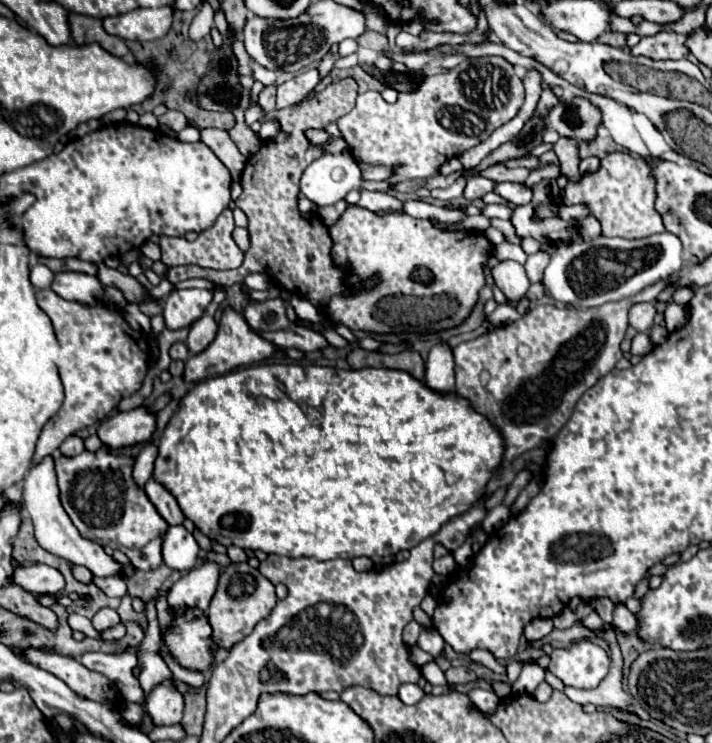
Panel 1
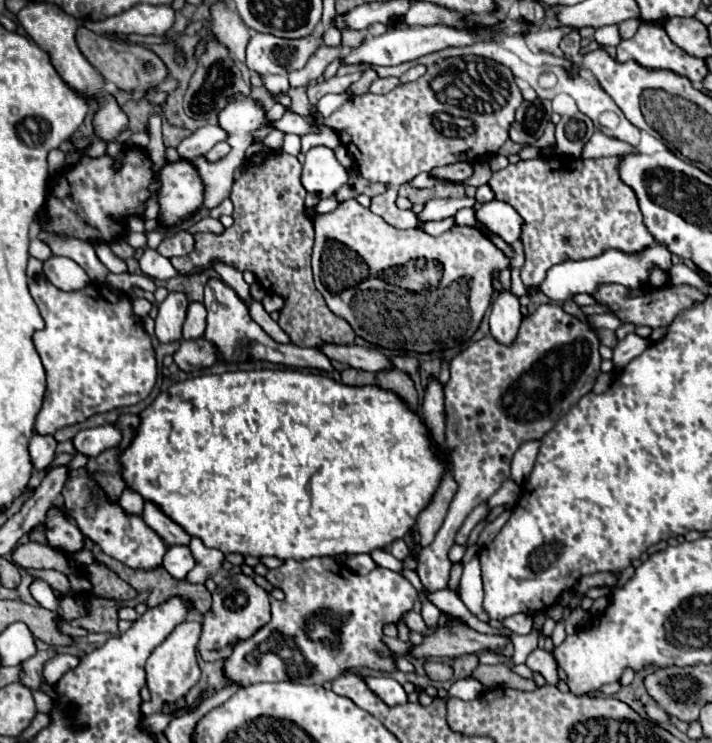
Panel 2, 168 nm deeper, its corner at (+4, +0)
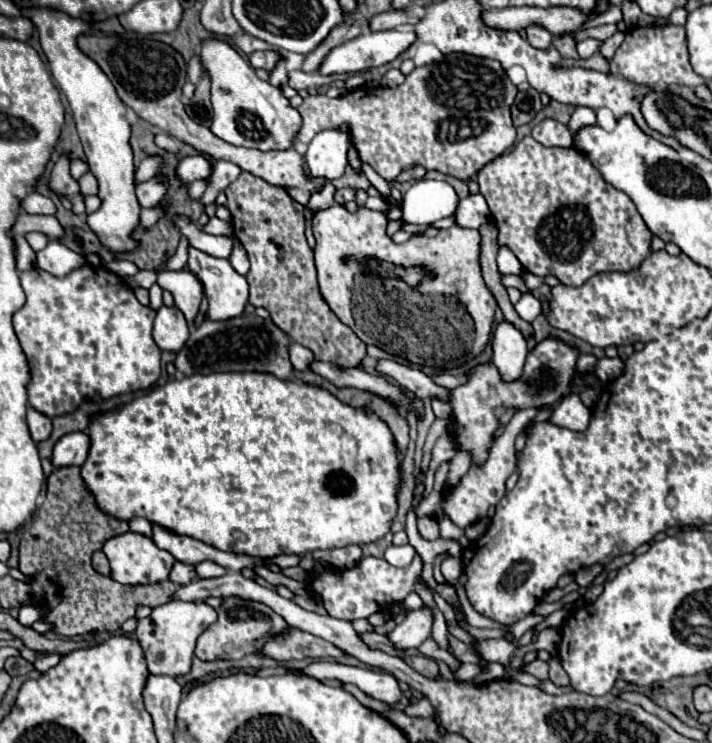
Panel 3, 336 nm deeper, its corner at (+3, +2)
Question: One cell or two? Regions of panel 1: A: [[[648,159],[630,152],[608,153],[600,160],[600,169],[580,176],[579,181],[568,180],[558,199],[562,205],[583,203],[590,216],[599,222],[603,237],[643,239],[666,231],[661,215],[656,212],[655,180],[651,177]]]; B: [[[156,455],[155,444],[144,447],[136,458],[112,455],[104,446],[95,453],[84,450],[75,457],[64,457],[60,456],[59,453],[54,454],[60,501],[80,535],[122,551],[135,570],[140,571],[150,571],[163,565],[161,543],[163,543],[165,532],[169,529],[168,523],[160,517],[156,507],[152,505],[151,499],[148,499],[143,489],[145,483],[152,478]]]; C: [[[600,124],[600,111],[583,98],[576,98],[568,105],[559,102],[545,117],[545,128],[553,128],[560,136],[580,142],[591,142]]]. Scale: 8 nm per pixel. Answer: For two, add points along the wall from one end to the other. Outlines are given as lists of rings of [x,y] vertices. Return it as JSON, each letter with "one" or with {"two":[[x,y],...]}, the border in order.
{"A":"one","B":{"two":[[135,458],[131,466],[131,477],[142,488]]},"C":"one"}

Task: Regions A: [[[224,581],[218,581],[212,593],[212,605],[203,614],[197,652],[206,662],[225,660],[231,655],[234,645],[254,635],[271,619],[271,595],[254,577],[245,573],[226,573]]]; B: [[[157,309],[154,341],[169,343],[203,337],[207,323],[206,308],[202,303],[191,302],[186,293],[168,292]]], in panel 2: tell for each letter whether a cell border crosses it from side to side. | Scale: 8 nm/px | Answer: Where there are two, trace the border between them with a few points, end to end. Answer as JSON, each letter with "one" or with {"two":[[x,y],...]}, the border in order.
{"A":"one","B":{"two":[[191,302],[187,307],[180,331],[180,336],[183,339]]}}

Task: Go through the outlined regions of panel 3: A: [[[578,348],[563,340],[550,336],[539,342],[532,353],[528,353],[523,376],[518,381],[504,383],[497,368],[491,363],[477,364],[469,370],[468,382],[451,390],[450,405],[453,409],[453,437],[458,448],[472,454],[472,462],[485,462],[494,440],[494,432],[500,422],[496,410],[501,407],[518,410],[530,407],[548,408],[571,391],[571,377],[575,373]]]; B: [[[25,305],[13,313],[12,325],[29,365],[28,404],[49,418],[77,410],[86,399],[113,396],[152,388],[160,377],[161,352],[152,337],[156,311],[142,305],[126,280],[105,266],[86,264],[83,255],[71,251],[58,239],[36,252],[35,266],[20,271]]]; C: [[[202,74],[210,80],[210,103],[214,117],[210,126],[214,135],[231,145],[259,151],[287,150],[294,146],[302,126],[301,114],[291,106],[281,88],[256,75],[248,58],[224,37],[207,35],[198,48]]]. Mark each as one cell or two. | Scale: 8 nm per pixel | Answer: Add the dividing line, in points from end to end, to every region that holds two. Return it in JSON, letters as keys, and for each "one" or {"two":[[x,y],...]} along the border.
{"A":"one","B":{"two":[[85,264],[83,263],[73,268],[62,277],[55,276],[35,266]]},"C":"one"}

